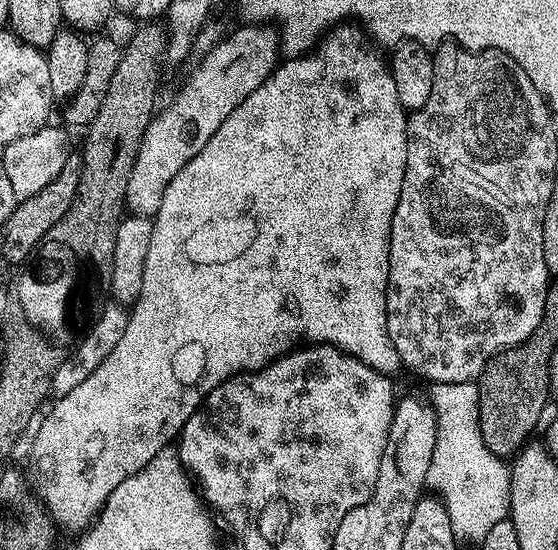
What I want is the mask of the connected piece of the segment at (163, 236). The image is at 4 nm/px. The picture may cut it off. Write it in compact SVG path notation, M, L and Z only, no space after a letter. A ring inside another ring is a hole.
M342 22L330 28L321 37L316 47L306 52L304 56L294 56L278 63L277 69L265 79L263 86L259 86L259 90L255 90L255 94L247 94L245 101L235 110L231 110L227 122L223 122L223 126L219 126L219 130L215 130L215 134L209 139L207 146L203 146L203 150L199 150L199 154L195 154L195 158L191 158L191 162L187 162L187 166L183 166L183 170L179 170L179 174L175 174L175 178L171 178L171 186L167 186L167 191L163 194L163 206L159 206L156 216L152 217L153 233L151 234L151 247L147 249L147 266L143 266L143 290L141 291L141 297L131 305L127 331L123 334L123 338L119 338L115 350L111 350L111 354L107 354L107 358L103 358L103 362L99 366L95 366L93 373L81 385L75 386L75 390L71 390L71 394L60 397L56 401L58 404L49 413L47 413L48 411L44 413L44 416L46 415L45 421L41 425L39 425L40 423L36 425L36 428L38 427L37 437L33 440L33 468L37 471L35 491L40 496L45 511L49 513L54 521L59 524L60 522L66 524L69 528L83 527L82 529L84 529L100 513L102 506L105 504L105 499L111 494L111 490L115 490L115 486L119 486L127 478L137 476L139 470L143 470L143 466L147 466L147 462L151 462L160 452L166 451L168 444L165 443L168 440L176 441L180 437L183 426L189 421L191 414L198 412L203 403L203 398L209 396L211 390L215 390L215 386L222 384L229 376L238 376L241 372L255 372L258 368L264 368L266 364L272 364L278 356L294 351L298 342L335 344L343 351L350 352L352 356L359 358L359 362L379 370L387 377L392 377L393 372L402 371L403 365L395 346L391 342L391 334L387 334L387 290L389 289L391 218L395 214L395 206L399 202L399 194L403 186L403 174L407 170L409 129L407 127L407 110L399 102L399 94L395 94L395 78L389 69L389 60L386 57L381 57L377 51L379 51L378 45L374 43L364 27L358 26L356 23Z

